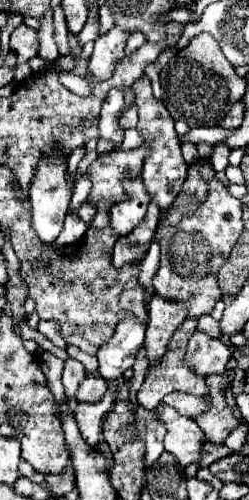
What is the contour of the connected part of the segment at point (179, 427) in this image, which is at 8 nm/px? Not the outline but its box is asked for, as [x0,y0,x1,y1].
[157,403,203,467]

